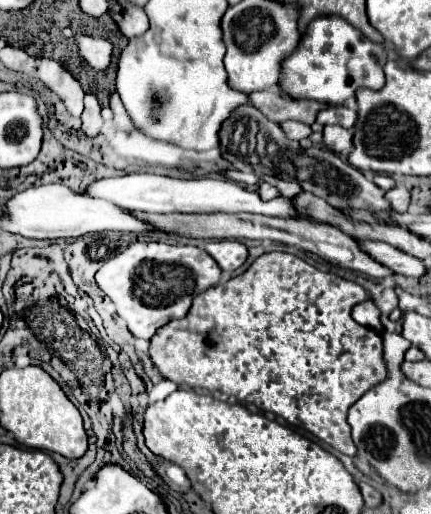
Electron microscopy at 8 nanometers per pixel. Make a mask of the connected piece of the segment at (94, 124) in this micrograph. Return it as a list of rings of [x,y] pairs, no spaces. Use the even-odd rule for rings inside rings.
[[[86,95],[84,99],[84,113],[82,113],[82,131],[88,137],[98,135],[100,127],[102,127],[102,115],[100,115],[100,103],[94,95]]]

